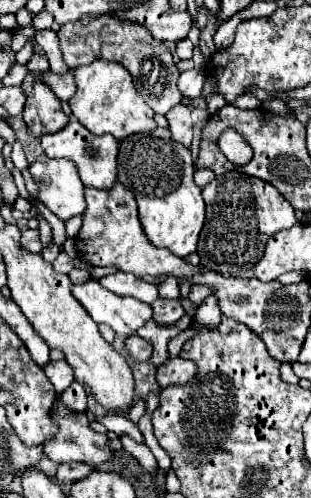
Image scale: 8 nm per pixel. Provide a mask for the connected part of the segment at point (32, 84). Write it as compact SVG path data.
M28 73L22 87L28 95L28 103L24 107L24 121L28 125L30 137L40 139L42 135L56 133L66 127L70 121L60 109L60 99L38 79L40 73Z

